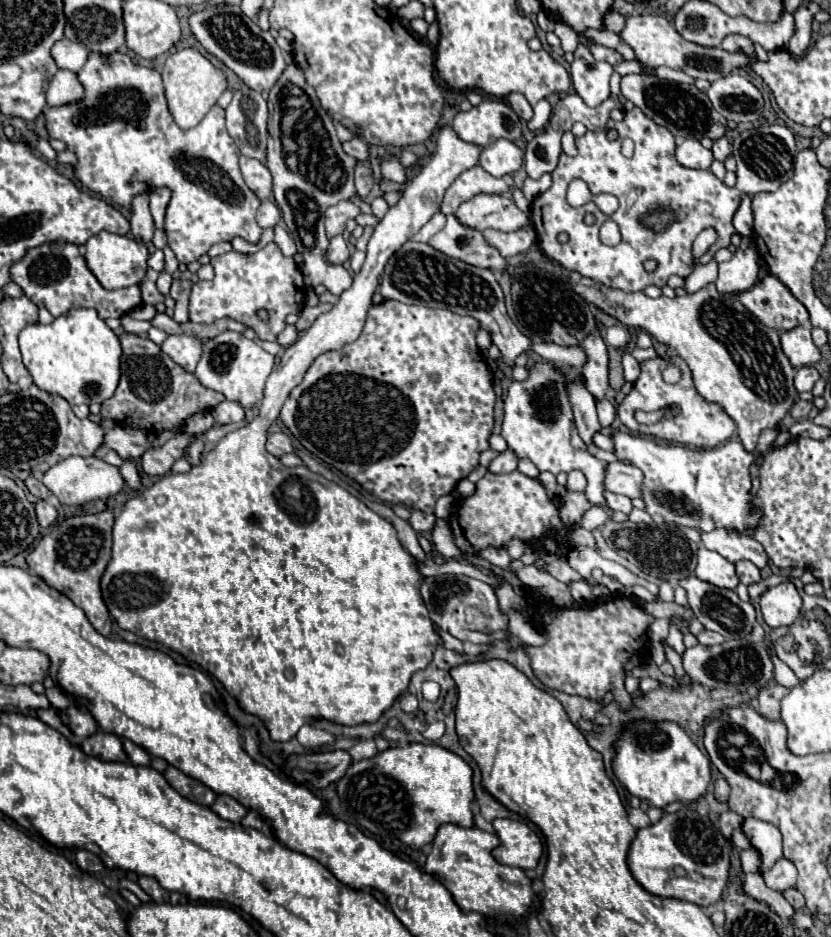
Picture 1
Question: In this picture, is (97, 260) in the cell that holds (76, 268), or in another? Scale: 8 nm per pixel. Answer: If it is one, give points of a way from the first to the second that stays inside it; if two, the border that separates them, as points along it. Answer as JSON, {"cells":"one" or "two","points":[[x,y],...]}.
{"cells":"two","points":[[82,248],[83,257],[86,259],[88,268],[90,268],[92,274],[96,276],[98,282],[104,288],[117,290],[139,285]]}

